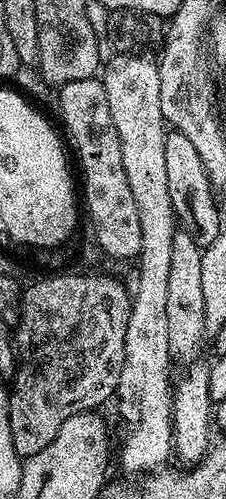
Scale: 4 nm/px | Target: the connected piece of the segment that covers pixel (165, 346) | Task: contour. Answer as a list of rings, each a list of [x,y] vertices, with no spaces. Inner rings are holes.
[[[120,52],[108,58],[104,64],[101,80],[104,88],[107,89],[108,105],[110,106],[111,121],[115,125],[117,134],[119,134],[119,147],[122,154],[123,171],[127,176],[127,183],[131,185],[131,193],[135,197],[135,209],[139,209],[139,225],[141,226],[141,253],[137,267],[137,292],[134,290],[131,295],[131,306],[129,309],[129,320],[127,321],[127,337],[125,338],[125,364],[119,377],[116,398],[121,399],[121,415],[125,418],[125,440],[121,443],[121,467],[125,471],[141,471],[140,473],[153,473],[158,470],[173,455],[173,387],[171,379],[169,383],[169,363],[171,356],[169,353],[169,342],[167,341],[167,276],[171,273],[171,245],[179,233],[179,224],[177,216],[173,213],[171,205],[171,193],[167,193],[167,167],[164,164],[164,146],[166,144],[165,136],[167,134],[167,124],[162,117],[162,99],[159,97],[159,65],[153,58],[141,55],[143,53]]]

